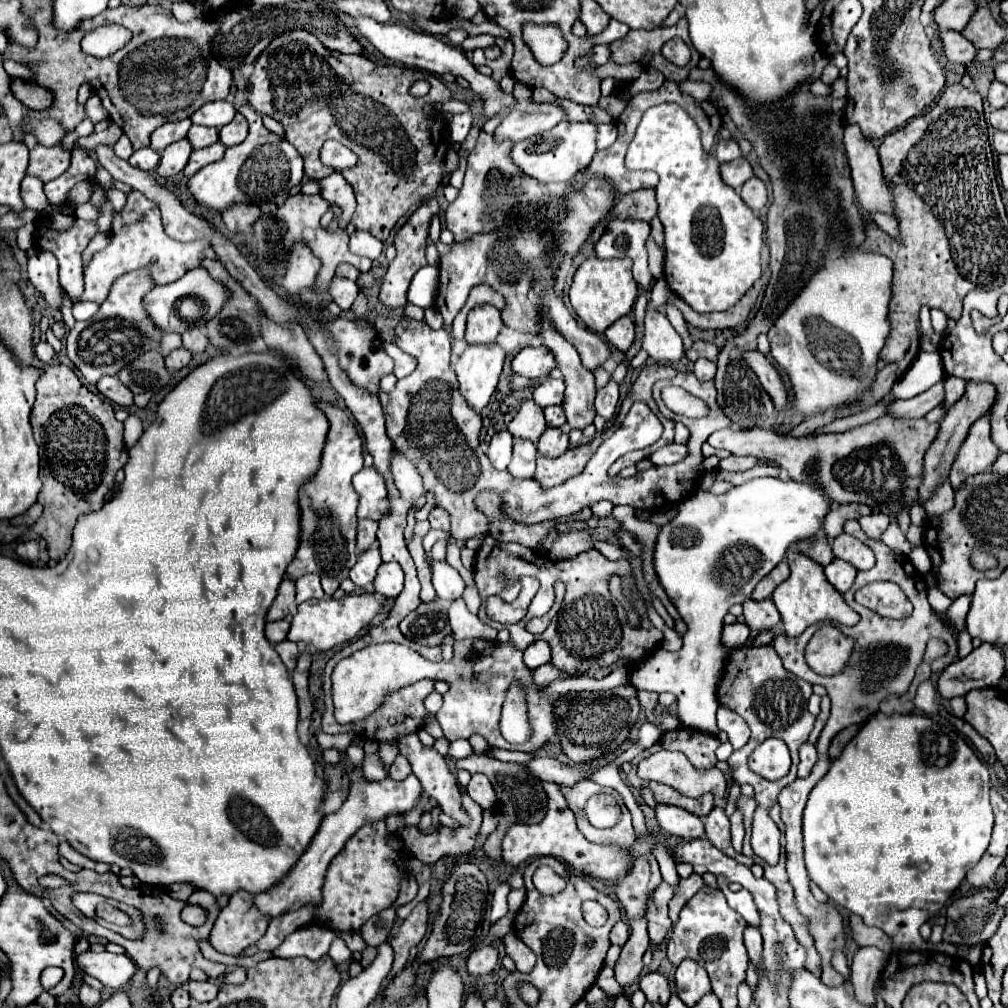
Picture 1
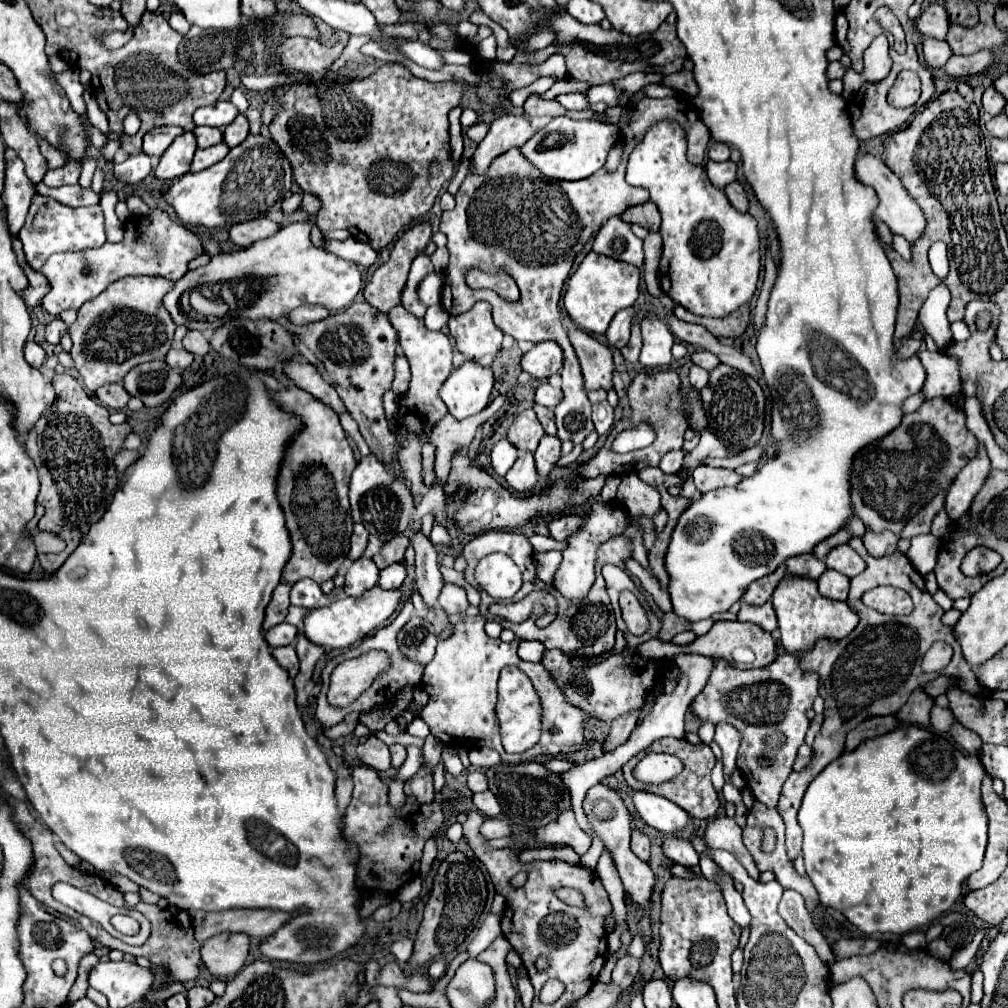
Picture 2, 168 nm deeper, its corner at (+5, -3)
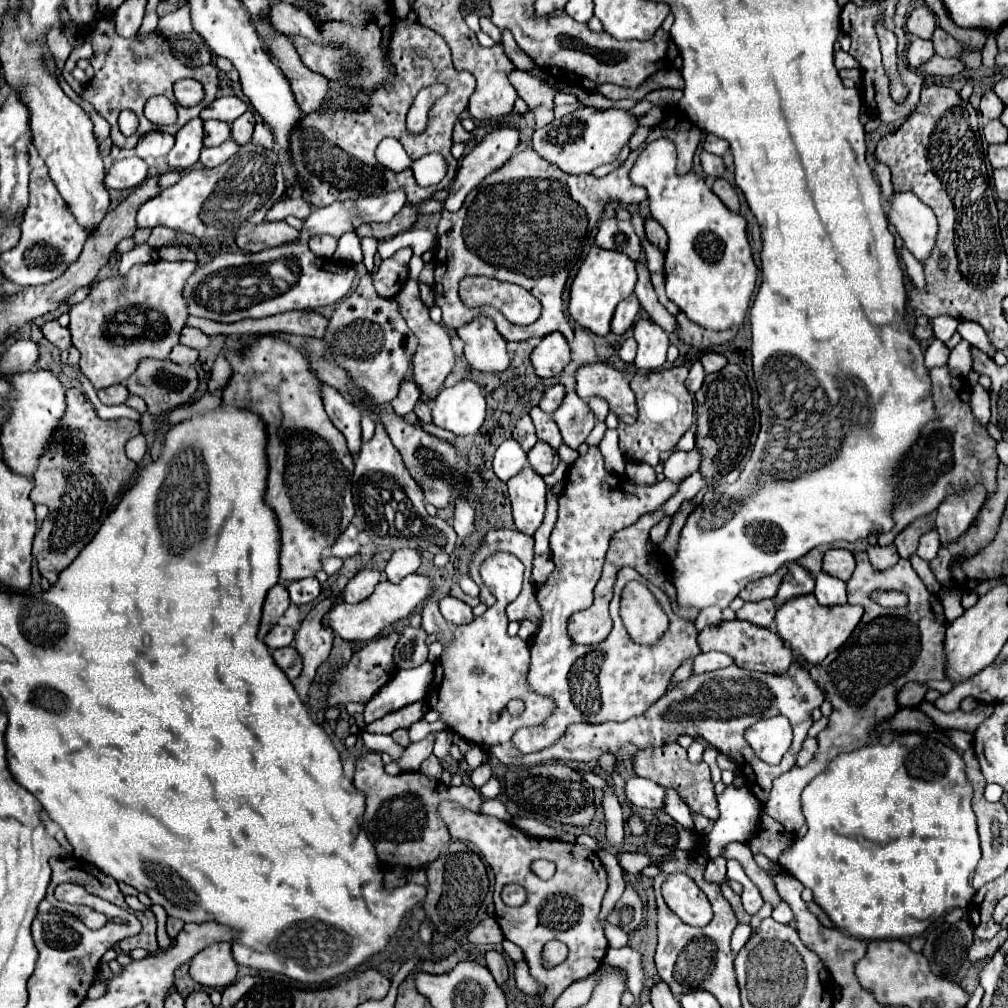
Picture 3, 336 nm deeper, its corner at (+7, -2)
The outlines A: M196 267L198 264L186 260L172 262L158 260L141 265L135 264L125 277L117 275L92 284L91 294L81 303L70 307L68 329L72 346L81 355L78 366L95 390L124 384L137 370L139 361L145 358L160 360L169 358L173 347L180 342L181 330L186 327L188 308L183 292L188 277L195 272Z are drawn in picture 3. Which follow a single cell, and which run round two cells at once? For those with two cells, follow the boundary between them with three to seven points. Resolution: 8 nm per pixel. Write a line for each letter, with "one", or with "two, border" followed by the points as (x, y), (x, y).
A: one

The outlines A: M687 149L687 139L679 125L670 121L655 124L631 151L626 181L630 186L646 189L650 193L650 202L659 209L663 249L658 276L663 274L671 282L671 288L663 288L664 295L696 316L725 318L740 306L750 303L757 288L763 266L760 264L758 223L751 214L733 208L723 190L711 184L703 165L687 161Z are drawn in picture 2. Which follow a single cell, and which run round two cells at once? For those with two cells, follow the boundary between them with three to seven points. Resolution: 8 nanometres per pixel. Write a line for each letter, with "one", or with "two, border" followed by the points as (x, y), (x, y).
A: one

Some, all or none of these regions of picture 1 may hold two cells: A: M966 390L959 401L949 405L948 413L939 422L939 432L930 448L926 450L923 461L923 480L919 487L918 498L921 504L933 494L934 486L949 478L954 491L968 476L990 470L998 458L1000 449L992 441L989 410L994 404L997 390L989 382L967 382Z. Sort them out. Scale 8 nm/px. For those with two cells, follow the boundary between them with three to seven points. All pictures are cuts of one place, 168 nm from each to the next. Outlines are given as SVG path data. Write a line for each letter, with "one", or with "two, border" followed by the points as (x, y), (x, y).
A: two, border (987, 413), (983, 413), (967, 430), (951, 462), (948, 473), (949, 477)

